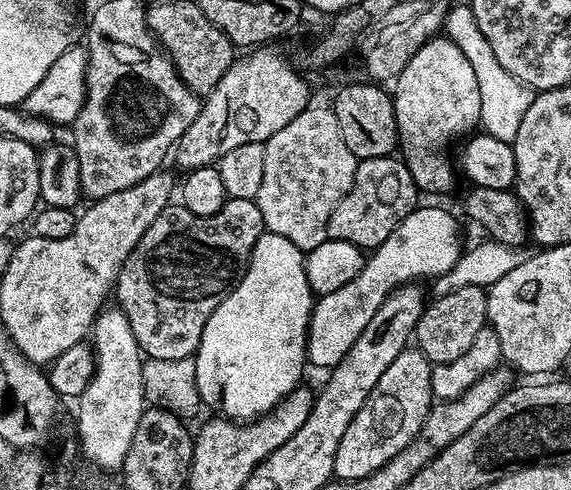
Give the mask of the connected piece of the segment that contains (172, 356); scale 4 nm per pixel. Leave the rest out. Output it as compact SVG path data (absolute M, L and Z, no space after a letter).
M227 199L216 214L207 216L192 214L192 210L181 206L162 211L160 218L148 226L144 238L136 242L132 254L128 254L116 285L117 307L128 318L128 326L132 326L143 357L151 360L189 360L193 357L212 310L216 310L240 282L250 261L252 246L256 246L263 231L262 215L253 199Z

